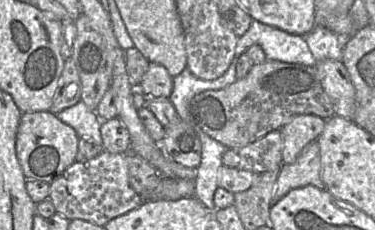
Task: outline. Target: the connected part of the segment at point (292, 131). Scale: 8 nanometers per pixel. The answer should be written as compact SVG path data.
M298 115L281 128L283 163L293 163L304 147L315 141L325 127L325 120L316 115Z

